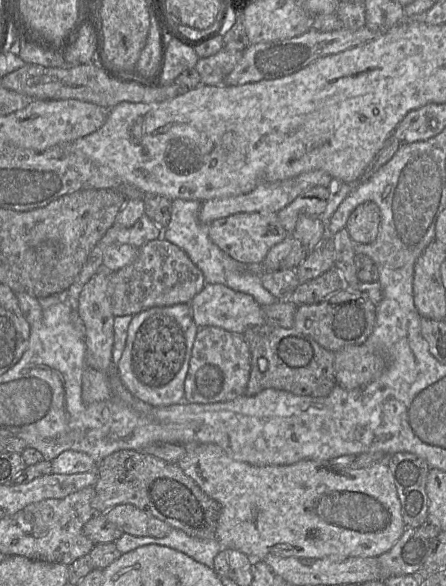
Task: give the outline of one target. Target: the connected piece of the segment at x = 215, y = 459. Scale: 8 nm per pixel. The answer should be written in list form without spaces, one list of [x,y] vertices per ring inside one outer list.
[[[217,444],[183,446],[186,453],[177,464],[220,505],[215,540],[253,560],[270,555],[377,558],[392,548],[406,527],[387,463],[357,469],[322,460],[254,466],[235,460]]]

